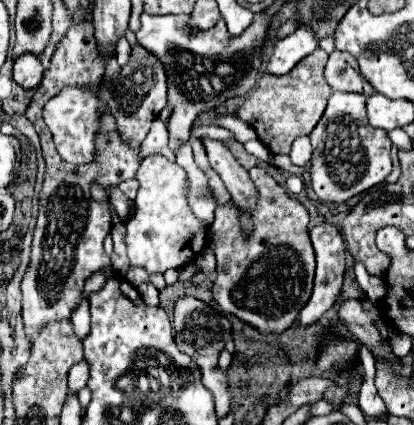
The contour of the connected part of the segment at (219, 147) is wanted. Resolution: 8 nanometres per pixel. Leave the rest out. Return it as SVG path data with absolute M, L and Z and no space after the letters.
M204 138L204 148L208 152L208 160L210 166L220 174L220 178L224 180L226 188L232 194L232 200L246 210L252 210L258 202L258 188L254 186L254 182L248 176L248 170L244 170L234 156L230 154L230 150L220 142L220 140L208 140Z

